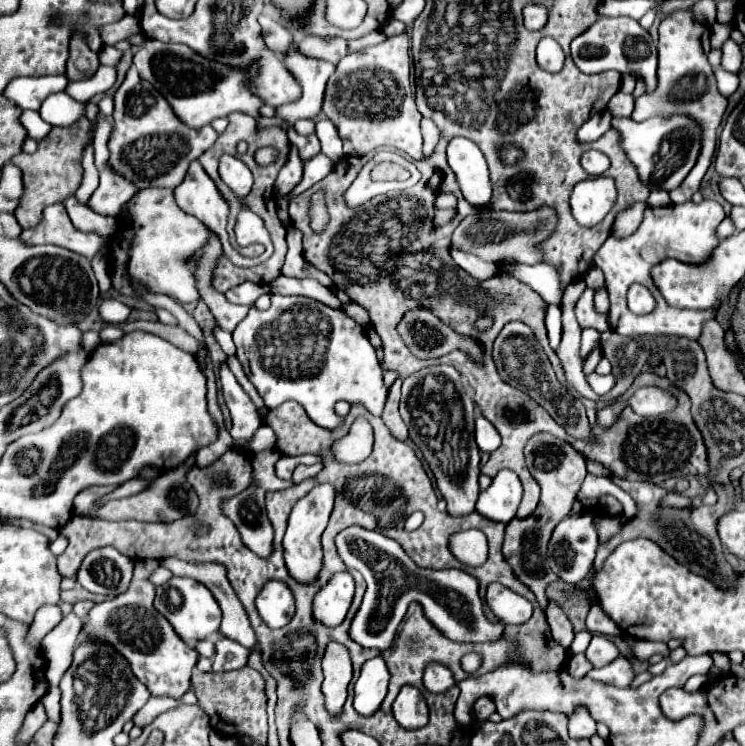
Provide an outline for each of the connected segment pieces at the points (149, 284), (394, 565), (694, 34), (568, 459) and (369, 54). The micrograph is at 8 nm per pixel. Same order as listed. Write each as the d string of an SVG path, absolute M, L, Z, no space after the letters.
M147 187L137 191L121 215L127 215L127 223L119 223L121 229L113 233L109 239L109 277L113 287L127 297L141 299L141 291L163 293L181 303L199 301L199 289L195 279L195 257L201 255L205 243L213 235L209 227L205 227L193 215L187 215L175 205L173 189Z
M347 527L335 539L337 551L347 567L355 567L367 581L367 591L355 613L349 637L361 647L389 649L393 643L393 633L401 623L405 609L415 599L423 605L425 617L451 641L455 643L495 643L503 639L503 625L491 623L483 613L483 603L479 597L479 583L473 575L463 569L425 569L417 567L415 561L403 551L403 547L377 533L363 527Z
M679 11L673 15L667 15L659 25L659 85L657 91L649 95L641 95L635 103L635 111L631 115L633 121L645 121L653 115L675 115L683 113L697 123L701 123L703 129L703 147L697 165L691 169L691 173L685 177L685 181L669 191L669 197L673 204L685 203L691 199L691 195L699 189L699 183L713 159L715 151L715 129L719 127L723 113L727 109L727 99L717 91L717 81L713 75L713 67L707 61L707 53L711 49L709 45L709 27L695 19L693 11Z
M535 433L525 449L525 463L531 475L537 479L541 487L541 499L533 515L525 519L513 519L505 529L505 543L503 543L503 555L509 559L515 575L537 595L537 601L545 609L547 595L545 587L551 581L557 581L557 575L547 565L547 543L551 539L551 533L559 521L563 521L569 513L569 507L575 501L575 495L587 475L585 459L583 455L567 441L551 435L551 433Z
M395 35L387 37L383 43L369 47L359 53L351 53L337 65L331 75L325 91L323 113L335 123L339 129L339 137L343 139L345 155L365 155L377 147L395 147L405 151L413 159L423 159L423 135L421 135L421 113L415 107L415 97L409 85L411 77L411 59L409 59L409 37Z

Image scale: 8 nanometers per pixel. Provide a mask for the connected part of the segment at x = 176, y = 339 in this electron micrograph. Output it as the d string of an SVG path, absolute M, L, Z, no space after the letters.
M133 321L133 323L125 323L125 325L123 325L123 331L125 331L125 333L131 333L131 331L135 331L135 329L145 329L145 331L157 333L159 337L167 339L169 343L173 343L173 345L189 351L189 353L199 351L200 344L197 339L189 335L181 327L173 327L159 321Z

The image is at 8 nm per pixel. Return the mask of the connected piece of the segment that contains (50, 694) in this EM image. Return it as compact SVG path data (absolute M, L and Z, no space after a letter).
M49 687L49 691L47 691L47 695L41 699L41 703L45 705L45 709L47 709L47 715L49 715L49 719L53 721L53 723L57 723L59 725L59 721L61 721L61 713L59 713L59 687Z

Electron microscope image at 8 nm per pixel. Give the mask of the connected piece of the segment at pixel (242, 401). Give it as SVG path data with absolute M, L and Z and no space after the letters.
M223 363L221 365L221 387L223 387L223 397L225 403L231 411L231 437L233 439L251 439L253 433L257 431L259 419L257 419L257 407L249 399L249 395L243 391L243 387L237 383L235 375L229 371L229 367Z

